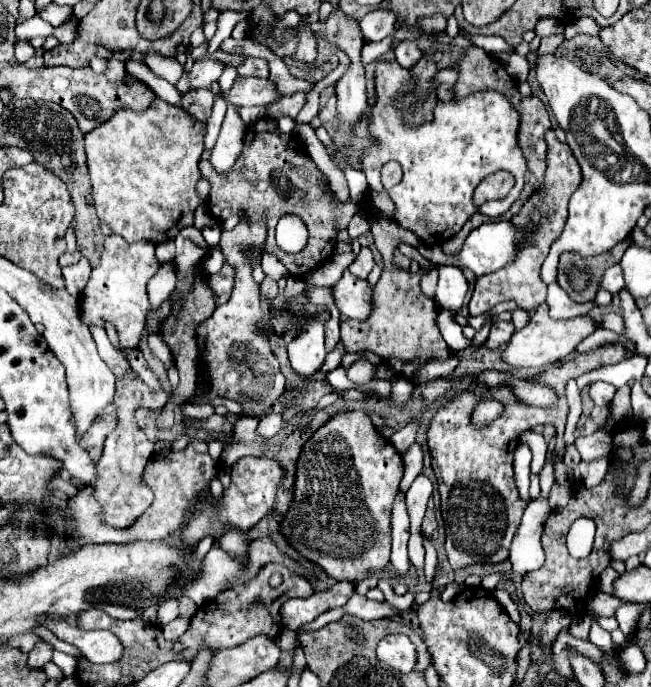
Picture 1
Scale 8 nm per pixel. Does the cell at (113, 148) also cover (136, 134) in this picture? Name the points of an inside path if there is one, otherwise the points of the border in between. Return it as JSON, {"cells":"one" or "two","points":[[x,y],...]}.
{"cells":"one","points":[[125,139]]}

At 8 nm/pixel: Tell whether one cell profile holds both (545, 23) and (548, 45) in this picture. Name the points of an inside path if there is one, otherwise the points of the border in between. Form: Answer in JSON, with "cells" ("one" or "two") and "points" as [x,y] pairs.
{"cells":"two","points":[[542,38],[550,37],[563,32]]}

